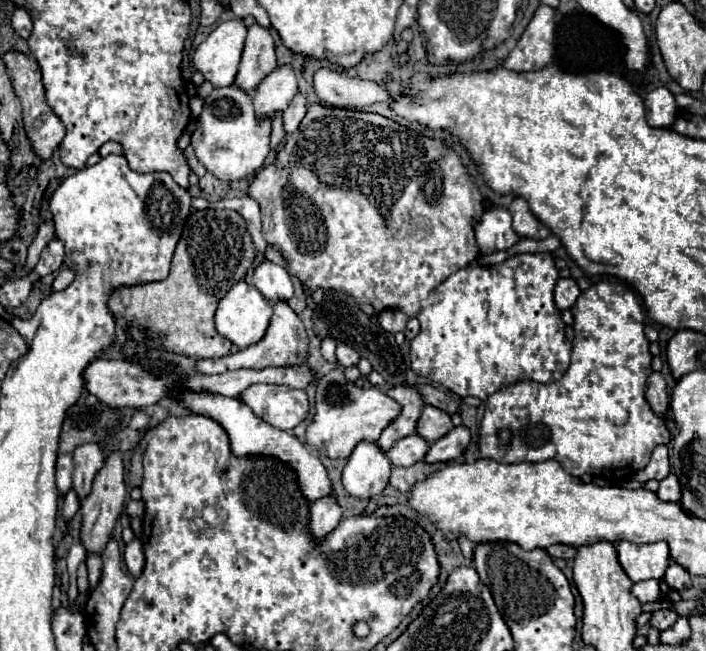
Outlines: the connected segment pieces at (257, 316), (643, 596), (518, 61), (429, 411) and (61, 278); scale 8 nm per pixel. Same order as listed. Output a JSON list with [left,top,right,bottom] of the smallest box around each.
[[215,282,273,348],[633,580,661,604],[501,6,555,72],[417,406,453,442],[53,268,75,290]]

